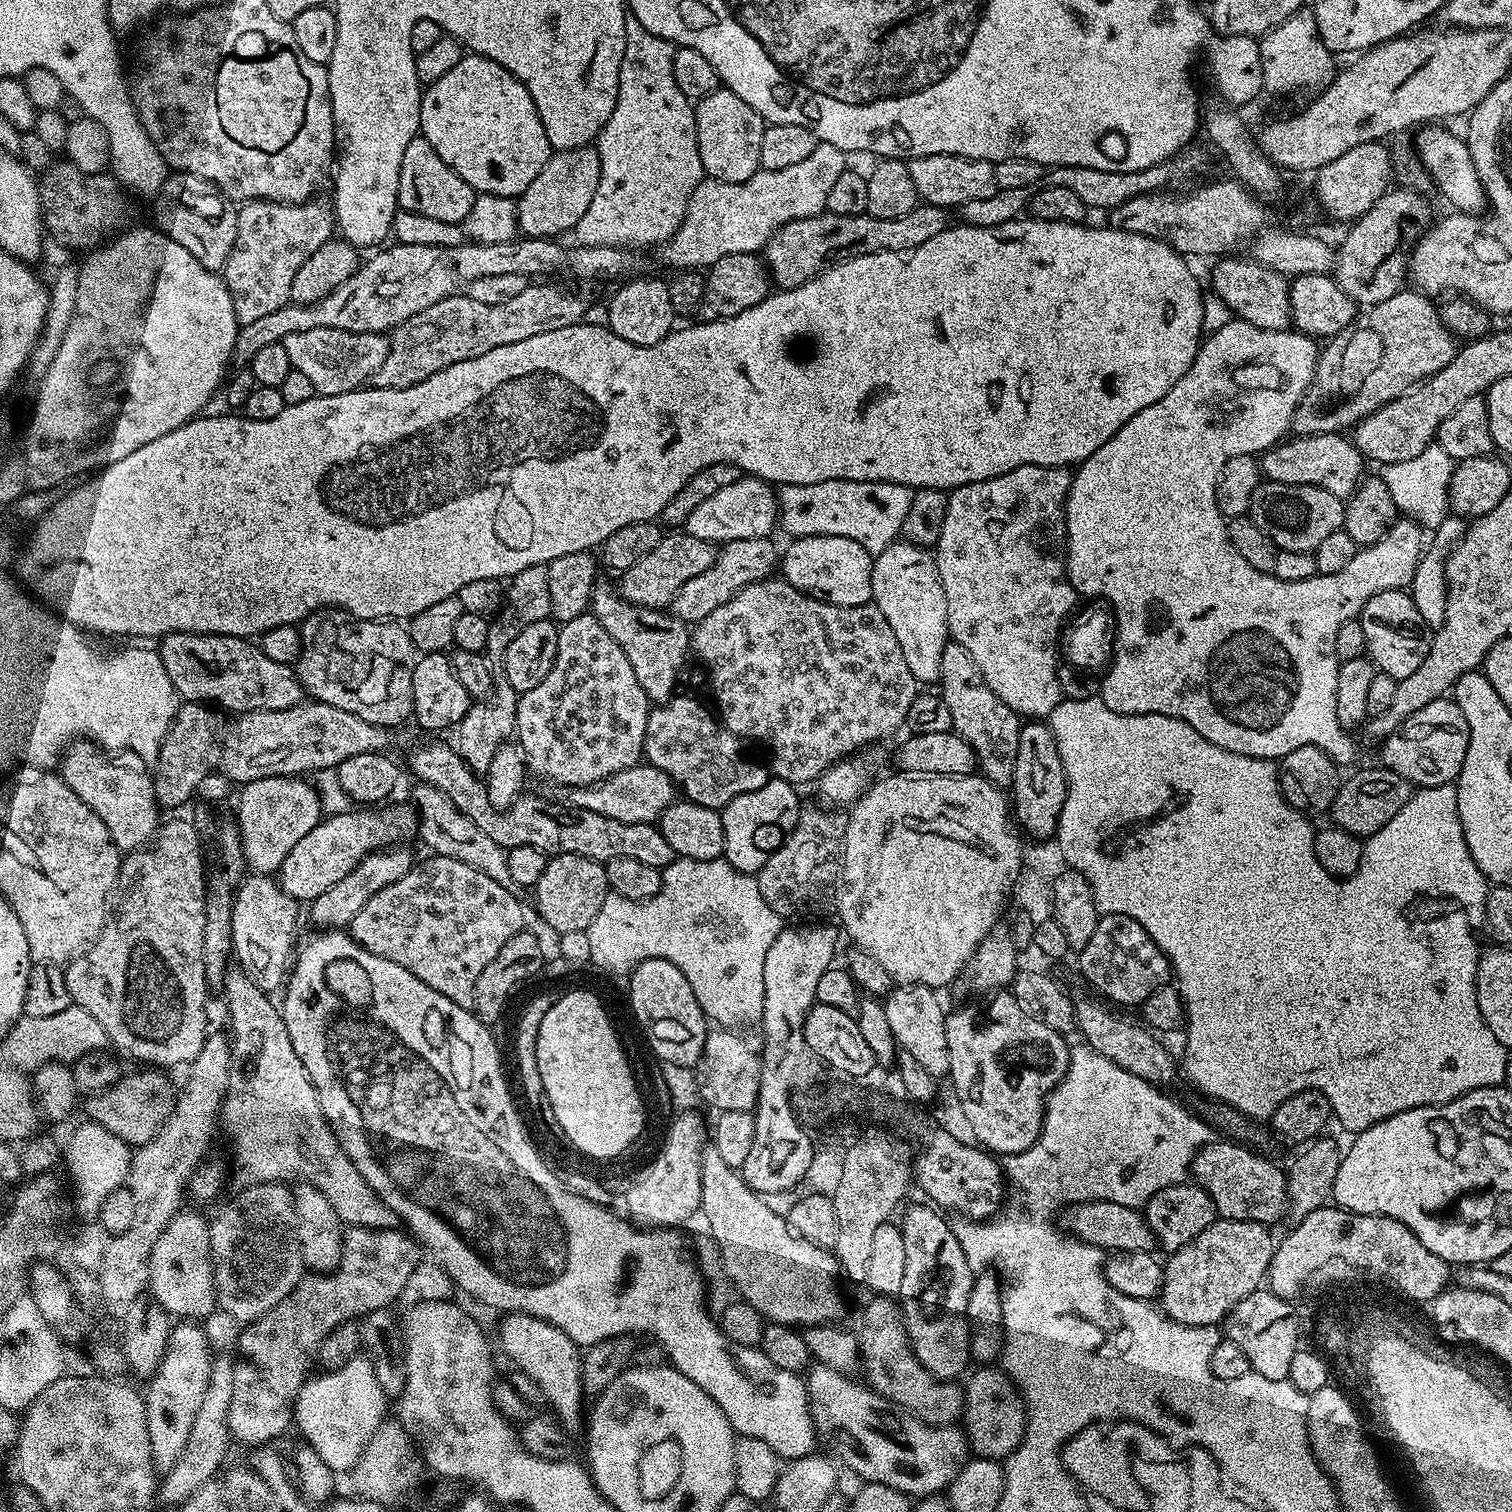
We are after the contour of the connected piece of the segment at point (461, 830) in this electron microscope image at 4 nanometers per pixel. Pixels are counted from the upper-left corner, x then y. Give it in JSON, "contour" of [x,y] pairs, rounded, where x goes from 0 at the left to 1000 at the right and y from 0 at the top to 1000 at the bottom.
{"contour":[[[280,517],[274,520],[274,533],[276,540],[276,553],[284,561],[283,562],[290,566],[308,570],[319,575],[319,578],[324,578],[327,583],[341,588],[342,585],[337,579],[336,564],[334,561],[329,560],[329,557],[327,557],[327,554],[324,554],[324,552],[321,552],[317,546],[313,546],[313,544],[311,544],[311,541],[308,541],[308,538],[306,538],[306,536],[300,533],[300,530],[294,524]]]}

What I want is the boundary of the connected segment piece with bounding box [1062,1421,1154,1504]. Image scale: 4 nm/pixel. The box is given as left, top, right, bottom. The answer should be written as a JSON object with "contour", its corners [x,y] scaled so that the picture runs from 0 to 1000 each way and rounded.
{"contour":[[[740,940],[732,943],[726,940],[710,950],[702,958],[702,968],[707,976],[712,979],[712,983],[714,985],[716,983],[720,983],[726,990],[729,989],[730,992],[734,991],[738,995],[742,995],[742,991],[745,991],[745,988],[754,988],[746,972],[743,952],[754,952],[755,956],[757,952],[763,952],[763,948],[747,940]]]}

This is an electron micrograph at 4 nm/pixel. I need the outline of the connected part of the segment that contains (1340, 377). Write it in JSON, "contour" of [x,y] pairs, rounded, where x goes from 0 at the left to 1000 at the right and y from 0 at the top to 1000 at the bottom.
{"contour":[[[927,192],[922,194],[922,197],[917,197],[917,200],[911,200],[900,206],[893,216],[880,223],[876,227],[878,228],[872,231],[869,250],[854,274],[854,285],[857,288],[871,288],[878,286],[891,286],[904,275],[909,274],[909,271],[917,269],[932,257],[936,257],[944,249],[951,247],[954,242],[962,237],[964,232],[964,225],[954,213],[952,203],[941,193],[931,192]]]}

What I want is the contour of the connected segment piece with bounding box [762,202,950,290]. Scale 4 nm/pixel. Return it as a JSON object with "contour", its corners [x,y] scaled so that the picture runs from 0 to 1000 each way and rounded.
{"contour":[[[610,134],[606,134],[606,138],[597,144],[578,144],[573,142],[555,143],[546,139],[541,143],[520,147],[506,160],[504,172],[510,187],[514,191],[527,190],[534,185],[538,185],[548,175],[556,175],[558,172],[581,167],[598,168],[610,163],[610,160],[615,160],[615,157],[623,155],[623,152],[628,150],[627,143],[628,138]]]}

